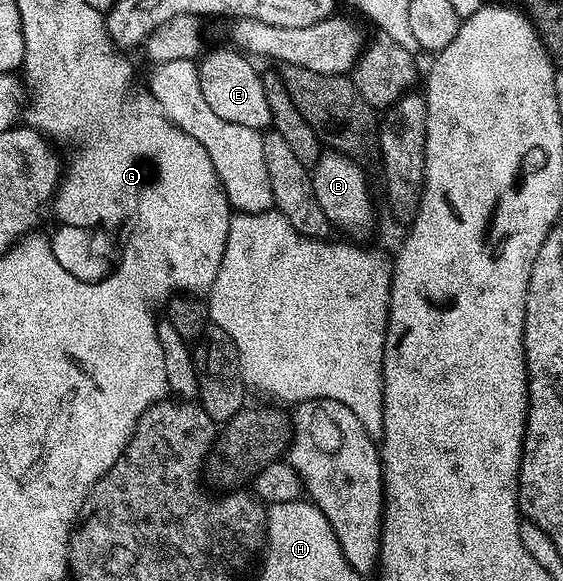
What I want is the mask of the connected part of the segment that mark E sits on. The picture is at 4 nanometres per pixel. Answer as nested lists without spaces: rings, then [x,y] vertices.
[[[232,47],[209,51],[199,60],[197,77],[200,78],[200,93],[216,117],[229,124],[247,126],[257,131],[271,124],[268,101],[264,94],[261,74],[243,52]]]

